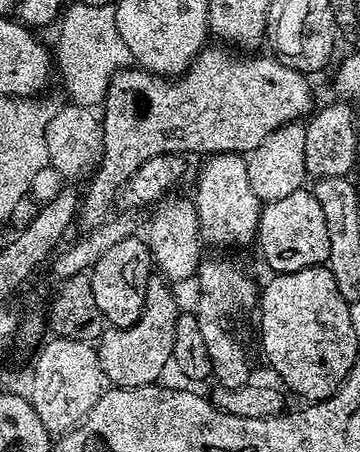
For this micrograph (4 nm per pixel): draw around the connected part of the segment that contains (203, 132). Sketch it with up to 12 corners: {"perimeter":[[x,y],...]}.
{"perimeter":[[205,47],[169,81],[113,75],[82,217],[142,163],[247,155],[313,112],[275,56]]}

